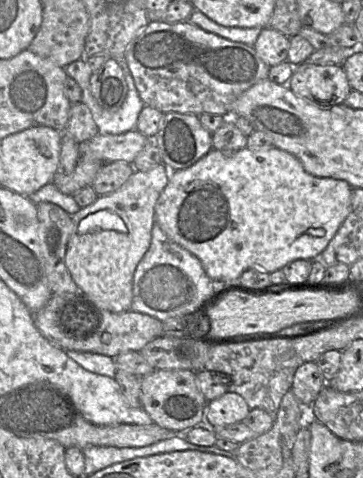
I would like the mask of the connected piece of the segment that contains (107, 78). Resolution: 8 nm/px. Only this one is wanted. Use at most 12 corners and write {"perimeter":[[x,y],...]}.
{"perimeter":[[107,58],[90,89],[103,108],[119,109],[127,95],[121,63]]}

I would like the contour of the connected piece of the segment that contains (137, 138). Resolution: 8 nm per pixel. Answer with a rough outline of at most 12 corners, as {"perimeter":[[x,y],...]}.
{"perimeter":[[137,129],[79,144],[104,163],[132,163],[150,138]]}

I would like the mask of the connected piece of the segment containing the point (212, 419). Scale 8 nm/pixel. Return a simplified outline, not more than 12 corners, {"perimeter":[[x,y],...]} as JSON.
{"perimeter":[[226,392],[207,403],[211,427],[243,421],[250,408]]}

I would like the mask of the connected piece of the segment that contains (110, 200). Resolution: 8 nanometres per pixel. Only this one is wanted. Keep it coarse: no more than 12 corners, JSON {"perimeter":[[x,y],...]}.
{"perimeter":[[164,163],[71,215],[79,291],[131,310]]}

